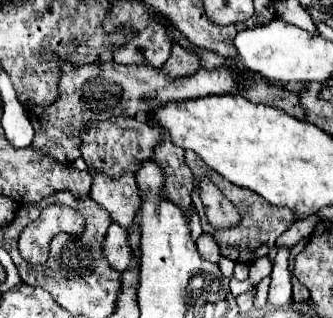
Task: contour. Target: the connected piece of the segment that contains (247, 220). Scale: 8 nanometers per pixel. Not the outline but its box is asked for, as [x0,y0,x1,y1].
[186,151,294,263]

